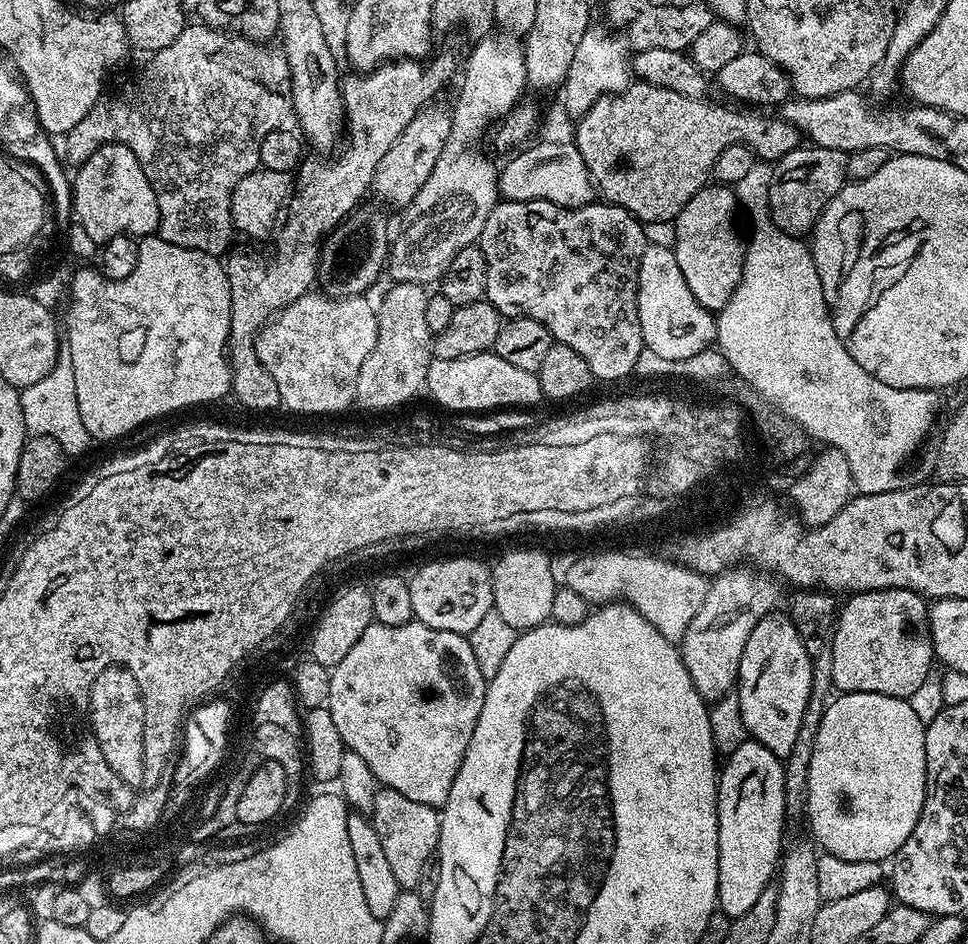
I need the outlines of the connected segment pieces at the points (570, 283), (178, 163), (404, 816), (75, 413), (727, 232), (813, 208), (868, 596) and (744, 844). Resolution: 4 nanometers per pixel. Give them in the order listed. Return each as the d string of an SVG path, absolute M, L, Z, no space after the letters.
M501 199L497 203L496 209L486 218L486 226L482 226L482 234L478 241L478 247L486 258L486 290L485 297L500 312L501 317L515 318L525 316L534 318L534 322L542 322L546 330L550 330L553 341L557 344L570 346L570 350L575 350L586 358L586 366L590 366L593 377L600 380L624 380L631 373L635 373L638 354L641 354L644 347L644 335L642 326L638 318L636 309L636 287L638 286L638 266L644 253L644 249L649 245L644 237L644 224L637 220L631 212L628 212L619 204L611 202L593 202L585 208L563 208L554 202L545 200L527 200L518 202L517 200Z
M203 22L195 23L189 23L184 32L178 34L178 38L174 38L174 42L170 42L170 46L166 46L166 50L151 53L149 60L152 61L141 70L140 77L133 82L132 88L126 89L121 96L105 95L97 100L96 105L88 111L86 116L66 133L66 141L68 140L68 156L73 160L73 165L76 166L83 164L86 158L90 158L90 154L94 154L94 150L98 150L104 144L121 144L130 150L134 150L134 154L158 198L162 235L166 242L172 242L175 246L204 251L206 254L220 258L229 251L229 249L227 250L228 243L231 242L232 236L234 237L232 222L232 195L234 190L242 182L242 178L246 178L246 174L255 172L260 168L260 143L262 138L266 138L266 134L270 134L275 128L281 127L287 121L284 119L293 115L293 110L289 93L287 91L279 92L276 89L283 80L285 83L285 73L288 70L288 63L283 51L276 50L276 52L270 53L269 56L259 56L258 53L252 52L253 45L248 42L239 42L240 44L232 44L227 48L227 38L229 39L229 37L223 31L209 28Z
M381 787L374 798L370 819L382 842L382 850L390 862L390 871L398 878L401 889L416 890L419 886L426 860L437 855L440 847L440 817L435 808L422 802L413 802L398 790Z
M59 357L50 374L33 386L21 389L20 393L25 429L31 435L54 438L62 446L64 452L72 458L76 458L92 446L91 436L80 418L79 404L76 400L74 368L70 357Z
M712 182L698 190L698 194L694 194L694 198L686 202L686 206L682 206L674 221L676 225L674 251L678 258L678 270L682 270L686 286L690 286L690 292L698 298L700 305L709 310L724 310L729 307L734 290L740 285L744 273L746 248L742 240L740 244L739 238L736 237L736 228L732 225L736 220L736 208L738 209L738 201L735 191L719 182Z
M801 146L775 161L768 195L768 215L778 230L797 238L807 237L815 229L826 205L844 187L847 161L846 152L815 146Z
M883 588L873 592L858 592L847 597L848 600L839 609L830 641L830 651L832 653L832 687L837 693L845 692L873 692L874 694L886 694L887 696L899 696L901 698L911 698L914 690L926 682L926 678L933 675L934 653L932 650L932 631L928 629L928 614L930 604L921 593L911 592L909 588Z
M751 739L736 752L727 753L728 765L718 772L716 813L718 814L718 908L731 918L746 914L777 875L784 844L784 765L772 752Z

